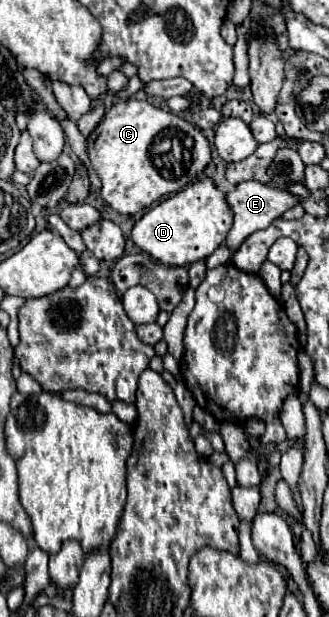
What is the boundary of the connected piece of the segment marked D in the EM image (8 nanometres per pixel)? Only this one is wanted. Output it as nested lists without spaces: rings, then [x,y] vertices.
[[[205,176],[145,212],[135,224],[131,238],[143,252],[151,254],[161,264],[189,266],[197,260],[209,258],[225,242],[231,222],[233,212],[227,204],[227,196]]]

